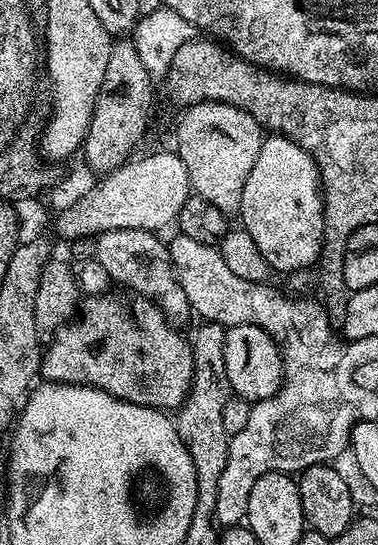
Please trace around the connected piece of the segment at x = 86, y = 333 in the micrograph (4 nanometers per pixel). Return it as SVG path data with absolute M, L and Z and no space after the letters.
M91 295L82 302L77 316L56 329L46 346L41 377L47 383L91 385L103 389L122 401L137 403L160 411L175 411L191 391L193 379L193 351L190 340L178 333L176 326L151 301L135 299L131 309L119 297Z

